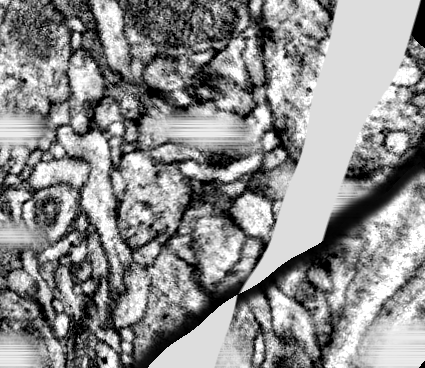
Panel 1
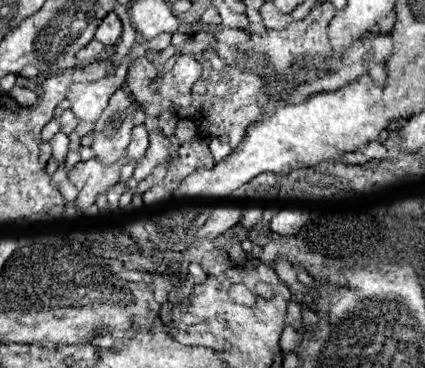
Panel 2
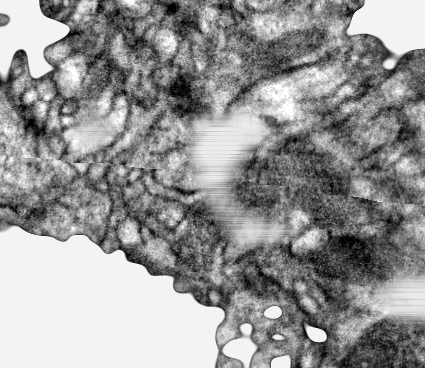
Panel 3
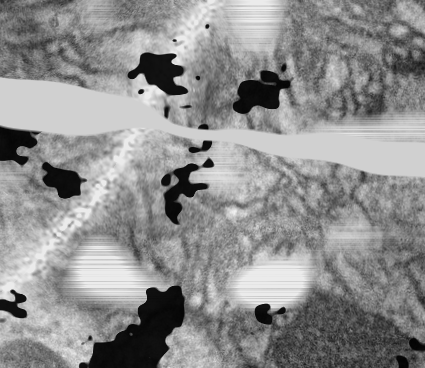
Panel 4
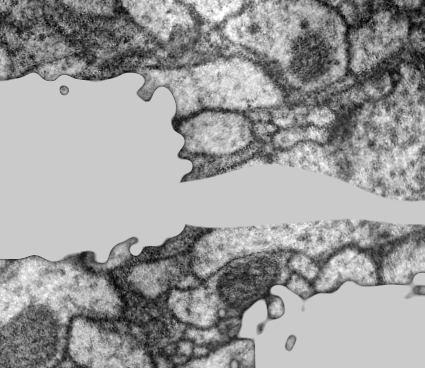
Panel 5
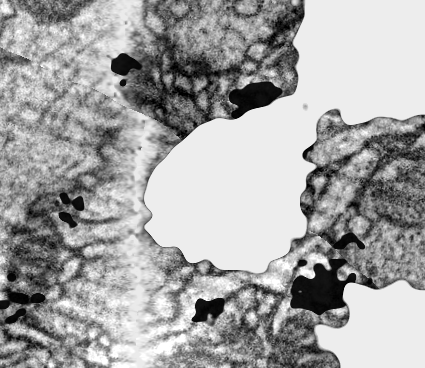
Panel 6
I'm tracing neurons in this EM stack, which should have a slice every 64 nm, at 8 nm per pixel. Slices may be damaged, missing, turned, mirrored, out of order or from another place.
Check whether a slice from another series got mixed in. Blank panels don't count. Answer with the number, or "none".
5

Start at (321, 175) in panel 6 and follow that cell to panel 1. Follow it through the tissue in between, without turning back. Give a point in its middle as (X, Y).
(109, 110)

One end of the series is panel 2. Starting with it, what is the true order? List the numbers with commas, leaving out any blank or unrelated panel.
2, 3, 4, 1, 6

